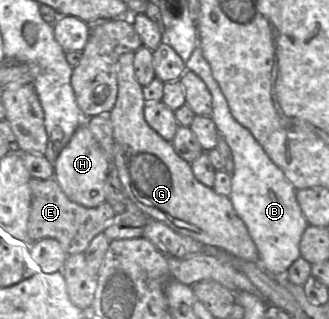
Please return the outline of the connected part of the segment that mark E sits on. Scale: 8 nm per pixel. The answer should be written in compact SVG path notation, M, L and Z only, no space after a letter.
M53 177L49 179L31 178L29 186L30 215L27 224L29 240L53 238L60 243L67 255L83 253L92 239L102 233L116 215L112 207L106 202L97 207L86 208L70 201Z

